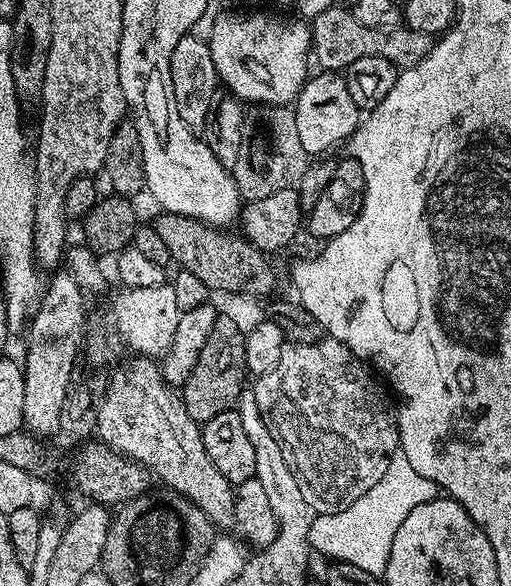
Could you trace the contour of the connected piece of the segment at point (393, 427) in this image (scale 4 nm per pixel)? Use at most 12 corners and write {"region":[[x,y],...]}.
{"region":[[332,339],[252,390],[314,514],[351,507],[401,444],[386,386]]}

